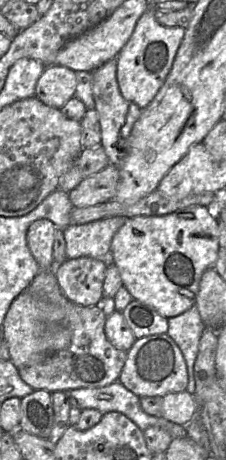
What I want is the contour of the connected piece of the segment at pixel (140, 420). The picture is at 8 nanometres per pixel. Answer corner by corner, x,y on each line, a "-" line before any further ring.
118,381
100,388
78,388
61,392
75,398
80,410
95,409
103,415
119,412
135,423
141,431
149,427
159,427
168,432
173,439
187,436
186,425
145,413
140,406
140,397

